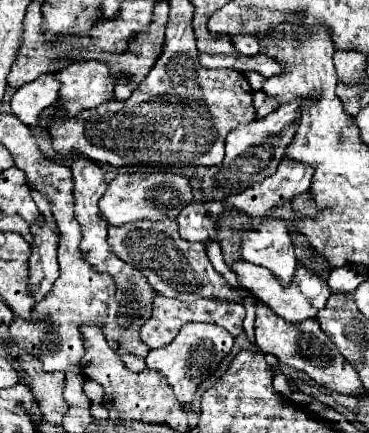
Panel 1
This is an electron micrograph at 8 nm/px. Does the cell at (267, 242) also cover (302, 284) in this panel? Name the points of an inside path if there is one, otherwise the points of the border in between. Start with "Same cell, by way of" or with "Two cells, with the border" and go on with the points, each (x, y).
Two cells, with the border (248, 262), (268, 269), (269, 273), (272, 273), (273, 277), (276, 277), (277, 281), (280, 281), (284, 288), (291, 286), (296, 270), (300, 265)

